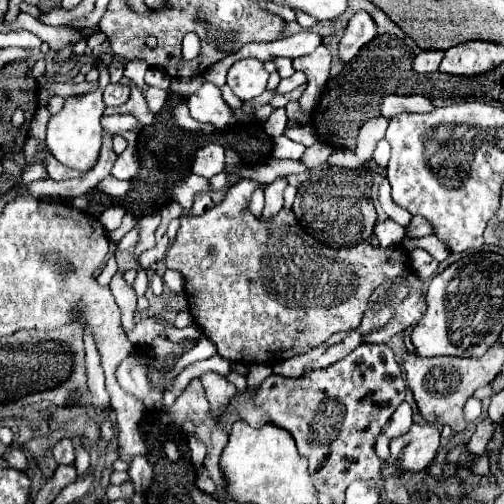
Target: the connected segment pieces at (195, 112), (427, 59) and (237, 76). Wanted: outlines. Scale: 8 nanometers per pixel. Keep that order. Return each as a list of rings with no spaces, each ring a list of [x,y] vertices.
[[[202,83],[202,87],[188,97],[188,107],[190,115],[200,123],[210,123],[216,129],[226,129],[230,123],[234,125],[232,109],[214,83]]]
[[[422,51],[414,57],[412,61],[412,69],[416,73],[432,73],[438,71],[440,59],[444,57],[444,51]]]
[[[242,59],[236,61],[228,71],[228,85],[234,95],[242,101],[250,101],[264,93],[270,73],[264,69],[264,63],[258,59]]]

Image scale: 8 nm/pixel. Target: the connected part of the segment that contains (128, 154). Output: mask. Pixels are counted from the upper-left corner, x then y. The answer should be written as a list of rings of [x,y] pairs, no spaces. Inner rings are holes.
[[[128,147],[122,155],[118,155],[110,175],[114,179],[132,179],[136,173],[138,173],[138,157],[134,147]]]

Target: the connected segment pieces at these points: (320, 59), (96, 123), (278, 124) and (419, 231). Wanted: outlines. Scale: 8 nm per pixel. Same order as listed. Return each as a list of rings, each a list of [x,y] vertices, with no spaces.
[[[320,45],[312,53],[294,59],[294,69],[304,71],[308,75],[306,93],[298,99],[304,111],[312,111],[314,105],[318,103],[318,97],[330,75],[330,59],[332,57],[326,45]]]
[[[94,61],[99,71],[100,86],[94,93],[86,93],[82,97],[68,97],[64,103],[64,109],[50,117],[48,121],[48,133],[46,133],[46,147],[48,151],[66,167],[76,169],[80,173],[94,167],[100,155],[100,139],[102,139],[102,111],[104,111],[103,91],[110,83],[108,70],[105,64]]]
[[[282,107],[282,109],[276,109],[268,119],[266,119],[266,123],[264,123],[264,129],[266,129],[266,133],[270,135],[270,137],[280,137],[282,135],[282,131],[284,131],[284,127],[286,127],[286,109]]]
[[[412,217],[412,223],[410,223],[408,231],[414,237],[426,237],[426,235],[434,235],[436,233],[436,229],[424,217]]]

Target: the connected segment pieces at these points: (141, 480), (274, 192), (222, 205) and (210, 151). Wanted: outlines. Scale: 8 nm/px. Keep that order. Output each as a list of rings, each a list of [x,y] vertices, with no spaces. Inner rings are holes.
[[[138,455],[132,459],[130,463],[130,477],[132,477],[132,483],[134,483],[134,489],[138,493],[144,493],[150,483],[152,483],[152,465],[148,463],[146,457]]]
[[[278,177],[276,181],[272,181],[270,185],[264,187],[264,193],[266,193],[266,205],[264,205],[264,211],[262,211],[262,219],[268,221],[272,215],[276,215],[280,209],[282,209],[282,191],[286,189],[288,185],[288,179],[286,177]]]
[[[244,179],[230,187],[226,197],[204,215],[181,217],[178,235],[166,255],[166,267],[182,273],[184,277],[184,293],[194,323],[202,329],[204,337],[216,345],[220,357],[236,363],[274,365],[276,361],[284,361],[318,347],[338,331],[358,329],[368,297],[386,279],[404,279],[408,283],[408,297],[394,309],[394,315],[384,327],[362,337],[364,343],[388,343],[392,335],[406,327],[414,327],[422,319],[426,311],[422,279],[410,267],[410,257],[400,243],[382,249],[372,235],[360,245],[332,249],[312,239],[312,235],[302,229],[292,209],[284,207],[274,219],[270,219],[270,223],[262,223],[260,217],[254,217],[248,209],[254,189],[256,183]]]
[[[210,143],[196,153],[192,173],[200,175],[204,179],[210,179],[222,171],[224,171],[224,149],[222,149],[222,145]]]

